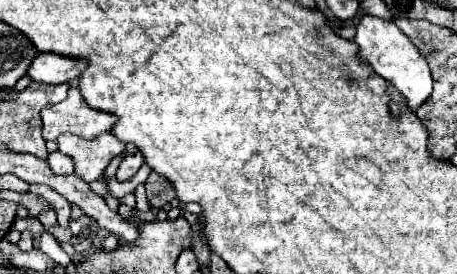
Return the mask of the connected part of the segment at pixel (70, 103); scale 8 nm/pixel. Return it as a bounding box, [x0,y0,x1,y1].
[42,87,116,141]

